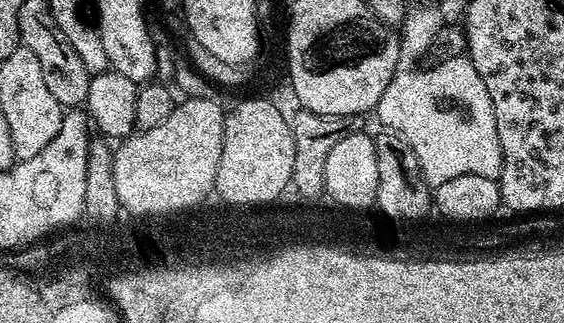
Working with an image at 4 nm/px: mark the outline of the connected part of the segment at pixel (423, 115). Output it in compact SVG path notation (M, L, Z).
M467 57L446 60L428 69L401 69L390 80L386 92L382 92L382 100L374 114L380 117L384 125L381 127L407 140L414 156L418 156L418 168L422 168L422 176L428 181L429 187L446 184L446 180L454 180L454 176L499 179L502 148L498 140L498 124L494 120L494 104L490 100L490 92L486 92L486 84L482 84L482 76L478 76L474 64Z

